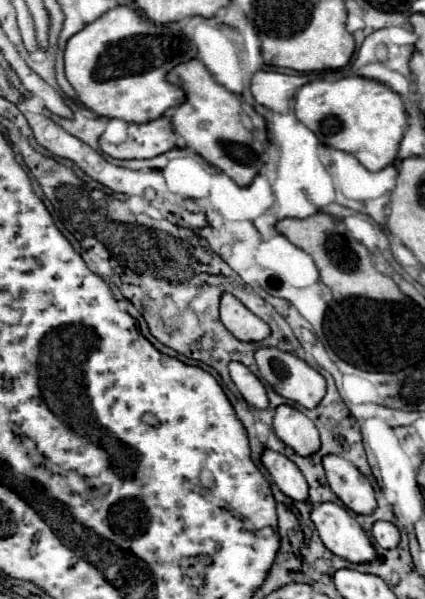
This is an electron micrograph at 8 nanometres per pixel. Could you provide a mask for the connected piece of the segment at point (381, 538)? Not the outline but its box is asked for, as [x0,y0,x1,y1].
[372,522,400,548]

